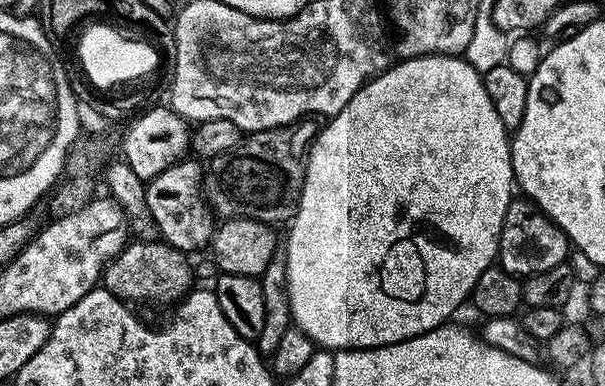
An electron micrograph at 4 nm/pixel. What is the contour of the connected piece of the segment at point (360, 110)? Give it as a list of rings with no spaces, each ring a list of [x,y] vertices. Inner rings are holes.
[[[424,54],[422,58],[407,58],[398,61],[396,64],[384,70],[376,78],[370,78],[362,86],[355,96],[343,107],[338,114],[332,115],[328,119],[326,126],[322,125],[318,129],[316,138],[313,139],[309,146],[309,157],[305,164],[305,183],[301,189],[301,200],[297,204],[297,212],[291,219],[289,230],[289,243],[284,243],[283,253],[287,264],[287,292],[289,293],[289,303],[293,313],[293,322],[310,338],[318,347],[324,348],[330,352],[338,350],[366,350],[367,348],[379,348],[380,346],[390,346],[396,342],[402,342],[408,338],[414,338],[420,334],[426,334],[437,329],[438,326],[444,326],[450,321],[449,318],[461,305],[470,301],[475,284],[483,272],[487,272],[489,266],[497,262],[497,249],[501,239],[501,229],[507,216],[507,208],[515,201],[515,179],[513,176],[513,147],[511,145],[510,131],[505,129],[503,120],[499,120],[499,112],[495,112],[495,104],[491,104],[491,96],[487,96],[485,79],[471,64],[465,61],[464,57],[454,56],[452,54]]]

